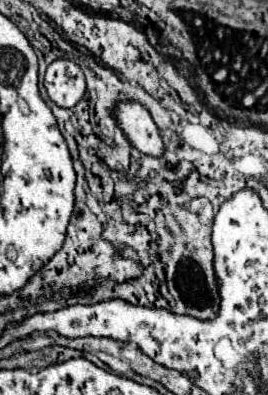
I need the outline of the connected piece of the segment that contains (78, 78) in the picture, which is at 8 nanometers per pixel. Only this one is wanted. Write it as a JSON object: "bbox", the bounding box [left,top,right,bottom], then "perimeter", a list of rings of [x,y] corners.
{"bbox":[43,58,85,108],"perimeter":[[[61,58],[47,66],[43,86],[57,106],[73,108],[85,94],[85,76],[77,62]]]}

